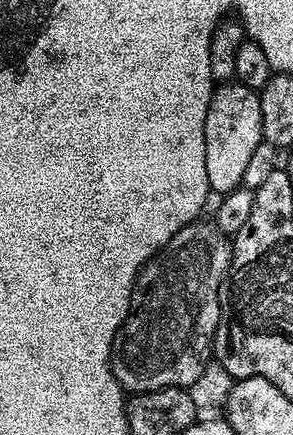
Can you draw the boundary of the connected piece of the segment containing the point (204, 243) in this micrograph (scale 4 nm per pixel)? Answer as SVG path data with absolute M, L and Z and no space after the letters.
M203 221L190 222L178 230L139 273L131 292L131 313L111 351L111 367L124 391L145 394L166 386L191 387L212 357L213 343L221 330L221 291L231 269L233 242L214 221Z

